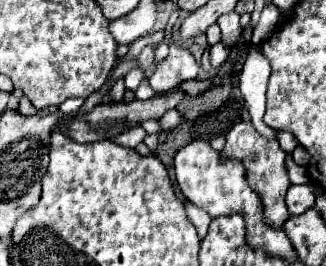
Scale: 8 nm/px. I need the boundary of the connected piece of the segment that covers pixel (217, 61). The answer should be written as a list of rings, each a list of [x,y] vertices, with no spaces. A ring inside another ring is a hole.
[[[216,43],[210,47],[210,59],[214,67],[220,67],[226,59],[228,59],[228,47],[224,47],[222,43]]]

